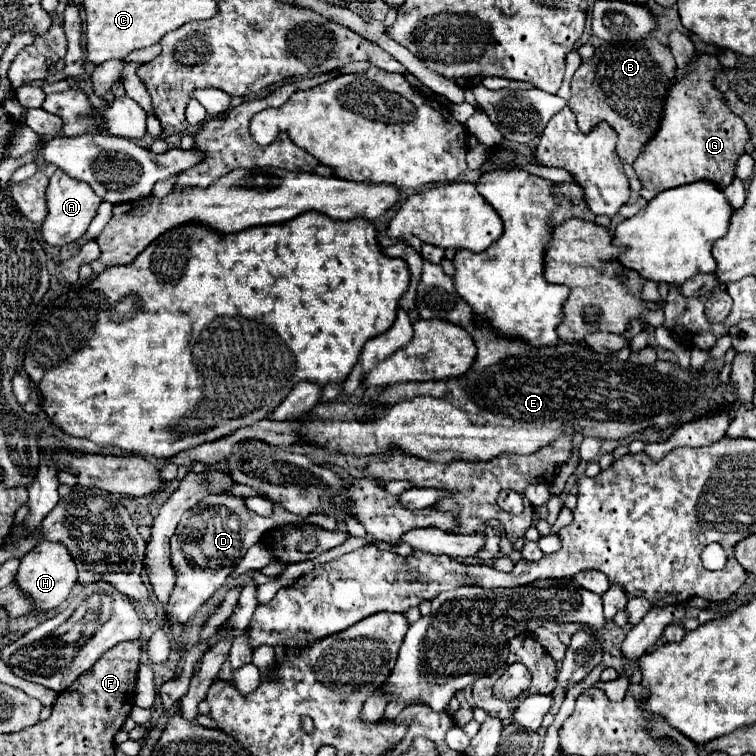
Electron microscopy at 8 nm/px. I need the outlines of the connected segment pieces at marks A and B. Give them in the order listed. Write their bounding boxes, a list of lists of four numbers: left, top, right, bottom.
[[42,170,100,246],[568,36,676,164]]

